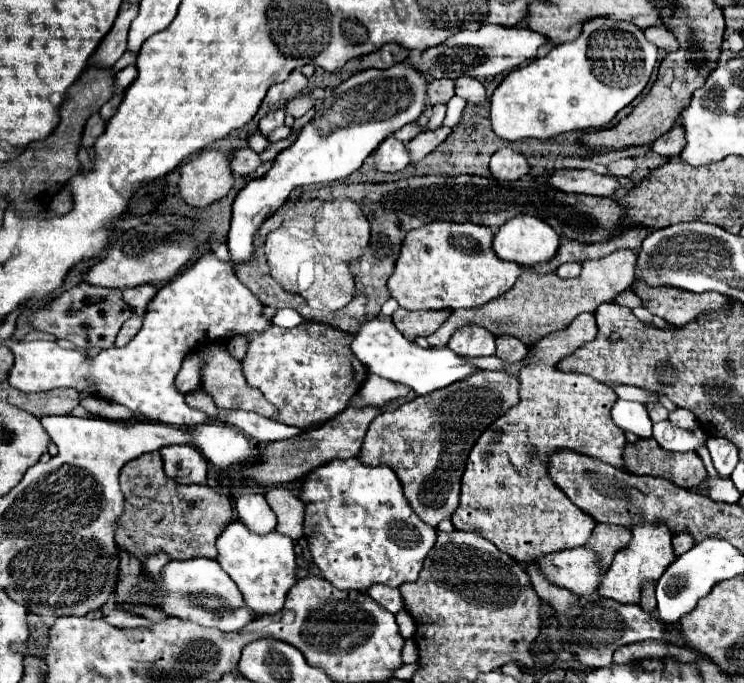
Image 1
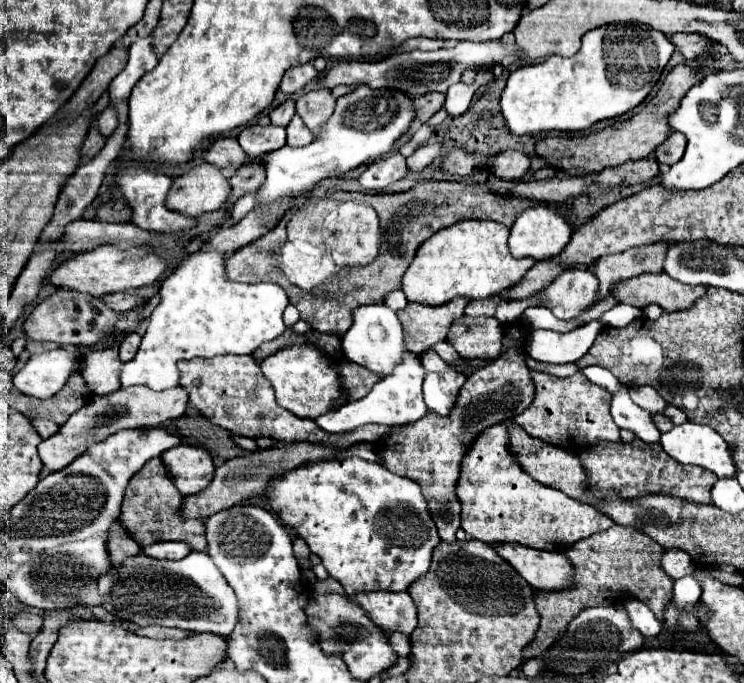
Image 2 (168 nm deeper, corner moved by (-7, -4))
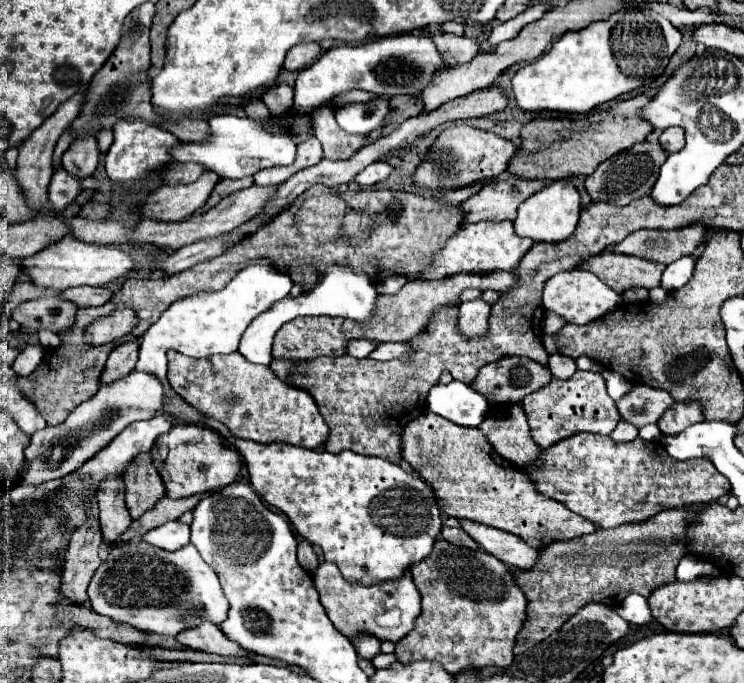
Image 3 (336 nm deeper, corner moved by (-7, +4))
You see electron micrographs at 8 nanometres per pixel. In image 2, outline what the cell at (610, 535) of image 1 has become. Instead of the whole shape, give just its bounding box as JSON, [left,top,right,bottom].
[524,525,674,659]

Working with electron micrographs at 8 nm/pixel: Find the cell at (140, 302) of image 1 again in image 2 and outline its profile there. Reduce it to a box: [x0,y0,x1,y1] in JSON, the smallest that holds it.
[100,293,146,313]

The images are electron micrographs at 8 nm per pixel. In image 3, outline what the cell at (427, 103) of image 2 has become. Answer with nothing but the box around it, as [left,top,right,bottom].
[386,95,424,123]

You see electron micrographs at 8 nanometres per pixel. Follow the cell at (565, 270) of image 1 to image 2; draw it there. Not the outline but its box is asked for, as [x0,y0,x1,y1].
[526,269,598,319]

